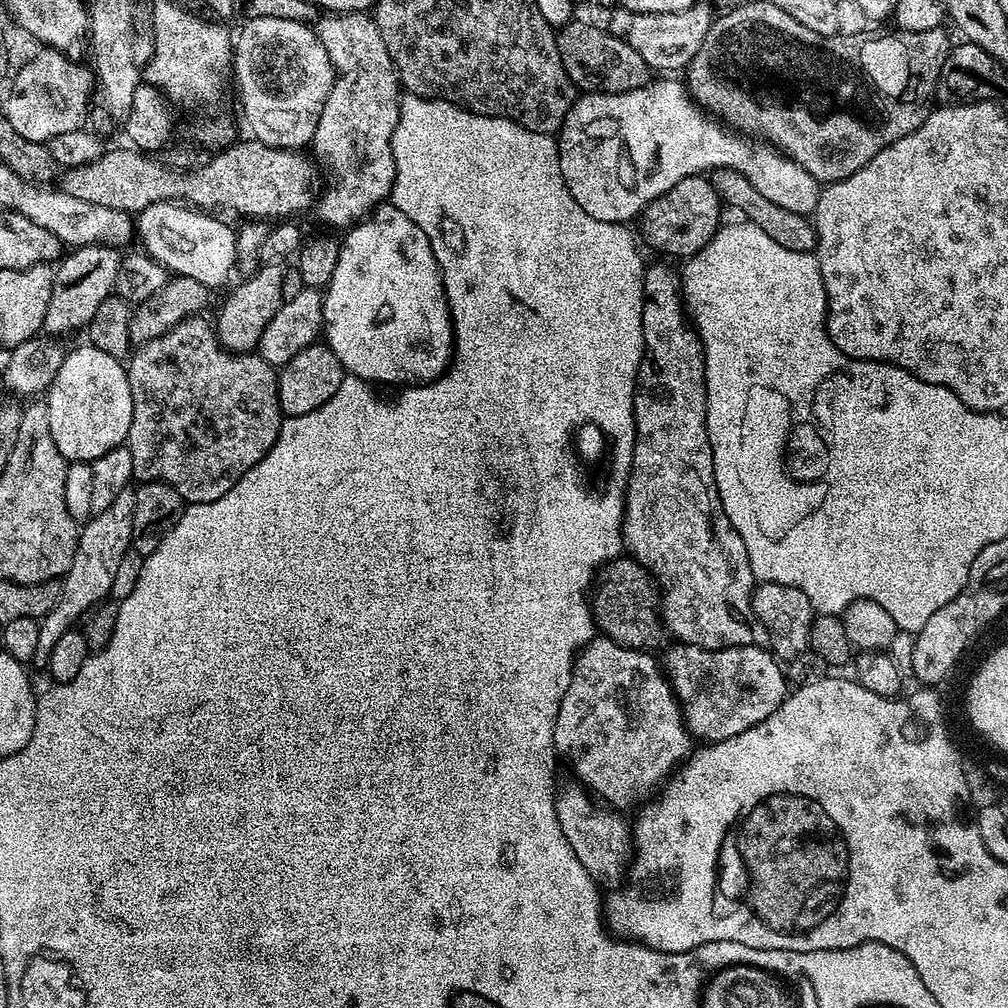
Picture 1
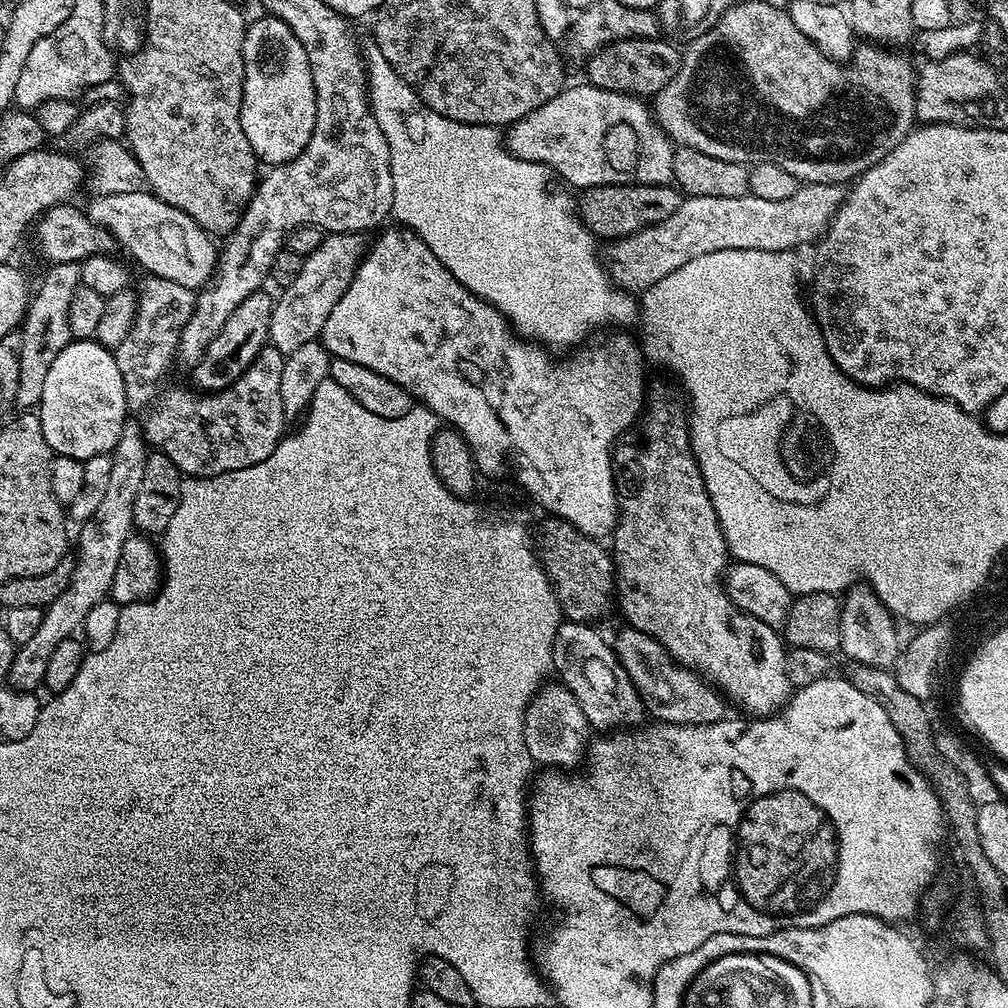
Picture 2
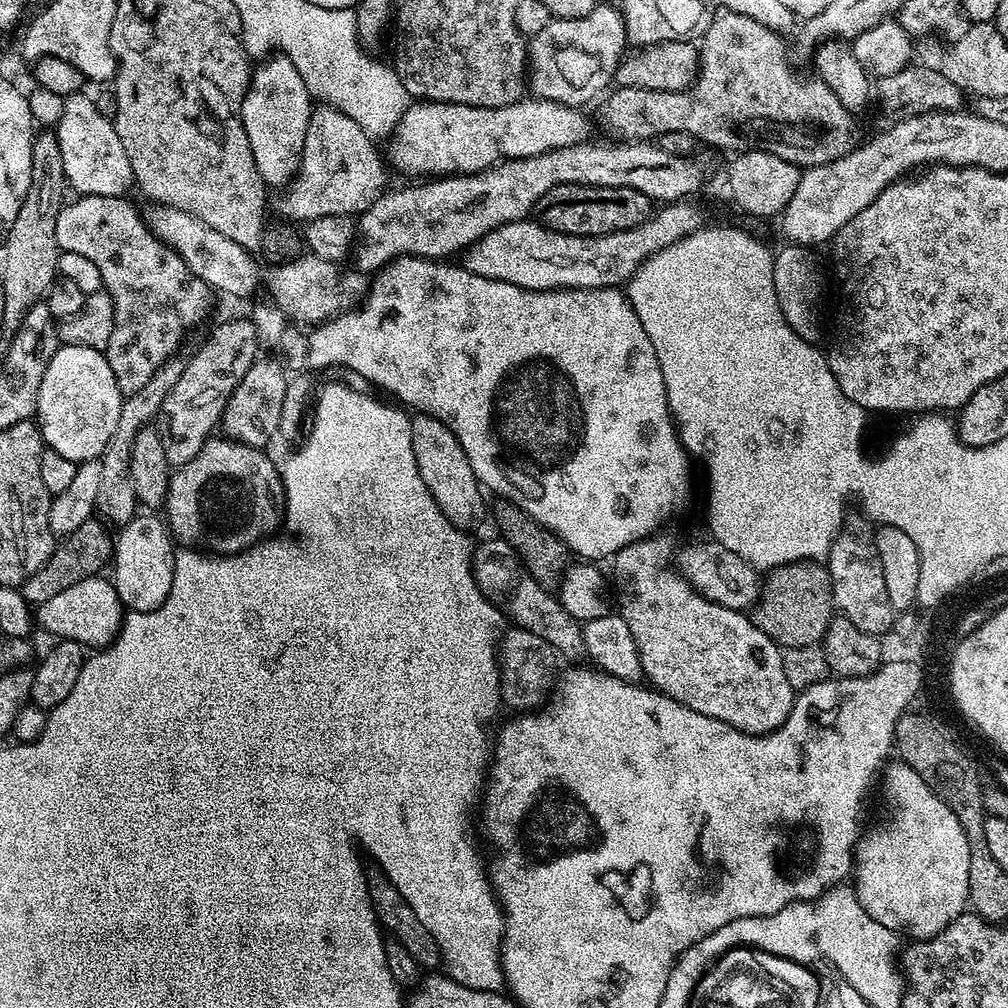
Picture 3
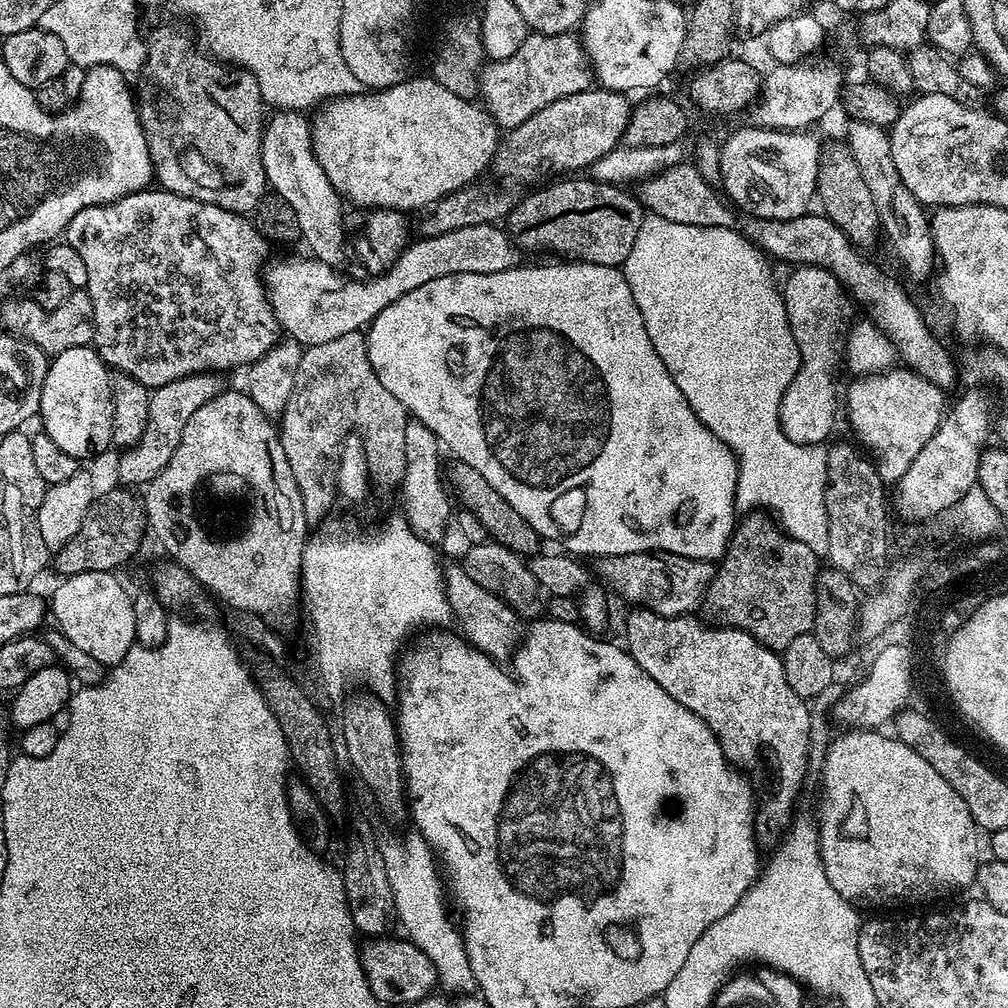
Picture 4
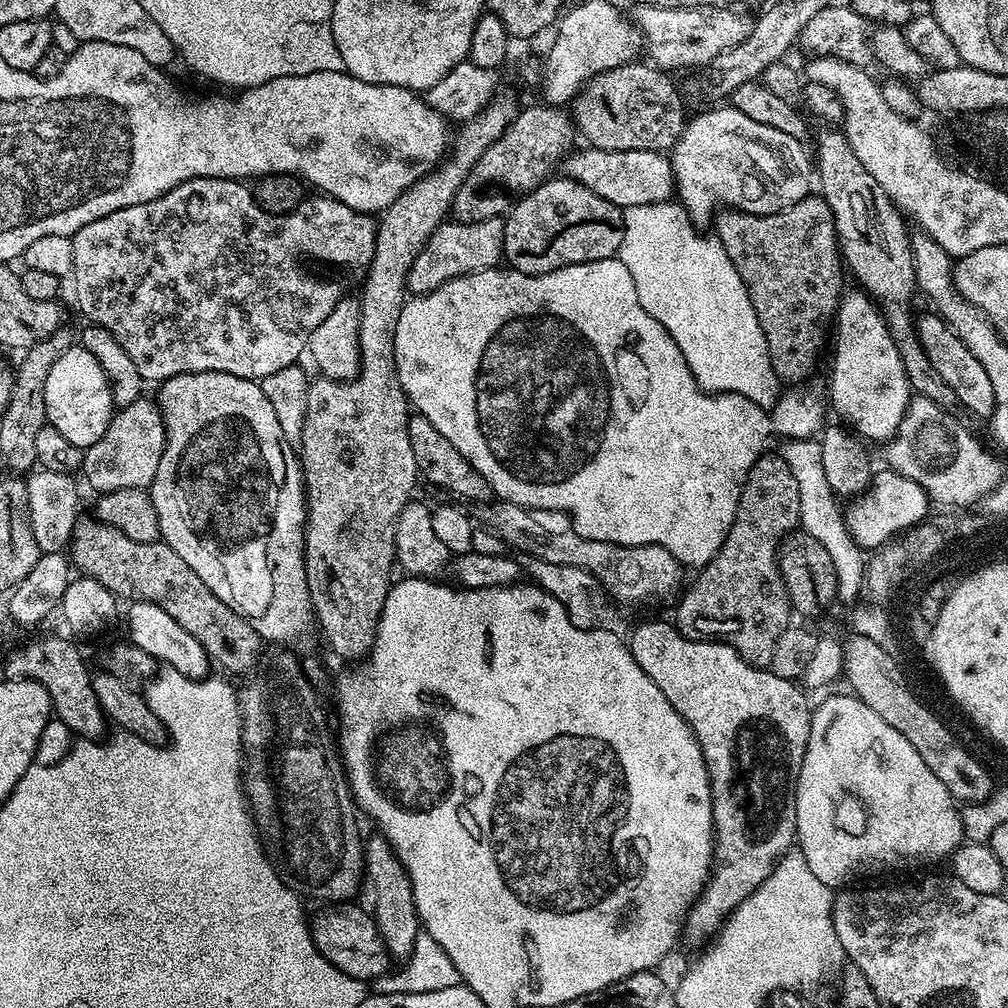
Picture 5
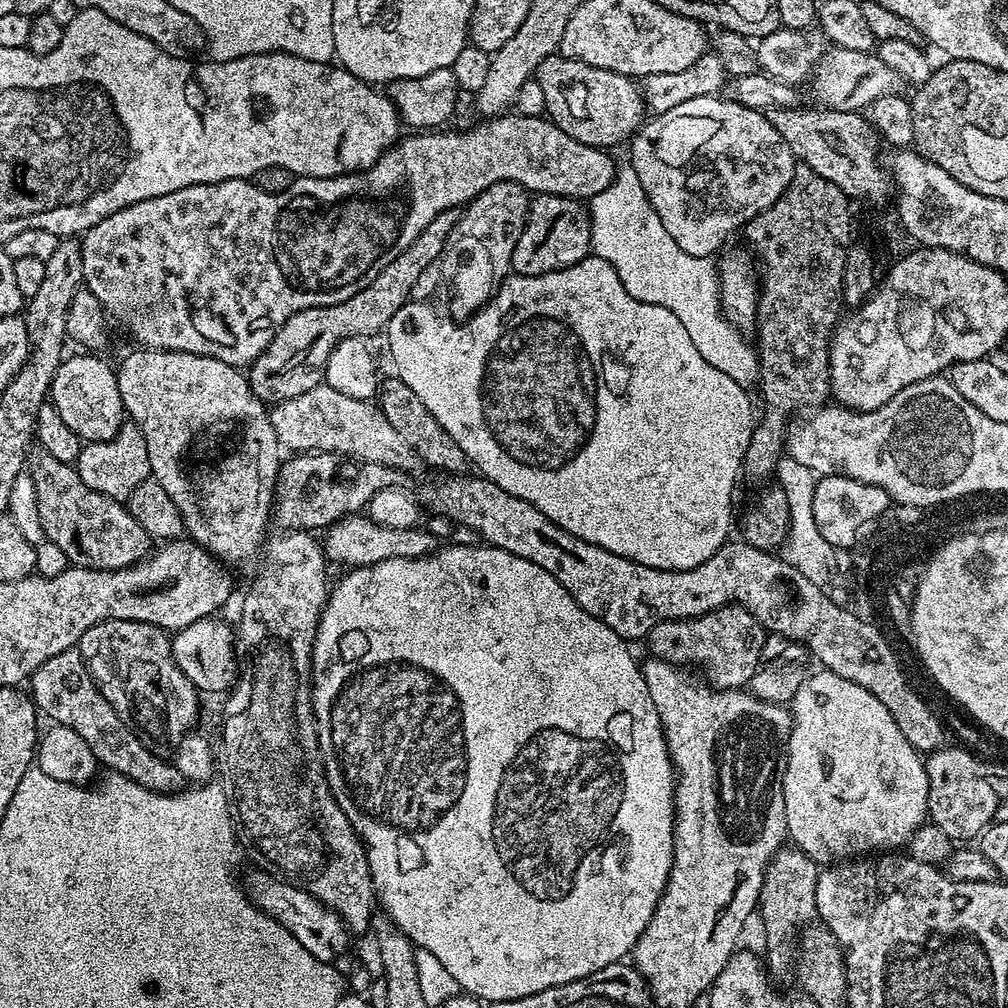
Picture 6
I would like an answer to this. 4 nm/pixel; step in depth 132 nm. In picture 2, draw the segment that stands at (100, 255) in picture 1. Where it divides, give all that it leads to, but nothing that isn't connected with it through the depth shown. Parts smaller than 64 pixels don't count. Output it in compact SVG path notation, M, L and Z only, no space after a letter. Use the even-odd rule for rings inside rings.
M79 263L52 264L49 269L49 272L41 278L40 285L37 288L35 285L28 302L28 310L24 314L24 323L19 329L22 346L20 347L20 373L18 374L16 408L20 410L32 410L39 405L42 398L42 386L46 383L46 373L50 371L50 366L54 366L54 358L58 358L61 350L73 341L68 315L70 314L70 298L74 298L74 290L78 290L78 286L81 284L80 265Z

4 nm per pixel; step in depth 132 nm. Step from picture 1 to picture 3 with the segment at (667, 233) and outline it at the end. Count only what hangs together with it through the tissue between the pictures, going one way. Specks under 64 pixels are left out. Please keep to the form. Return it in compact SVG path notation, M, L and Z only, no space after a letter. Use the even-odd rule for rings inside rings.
M585 184L554 186L539 200L534 209L545 228L579 236L601 236L625 232L653 215L654 204L646 194L629 188L591 188Z

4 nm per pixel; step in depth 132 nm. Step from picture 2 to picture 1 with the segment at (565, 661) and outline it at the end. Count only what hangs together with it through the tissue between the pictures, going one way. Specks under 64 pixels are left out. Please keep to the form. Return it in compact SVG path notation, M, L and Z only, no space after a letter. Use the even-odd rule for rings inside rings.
M589 640L576 653L572 681L560 703L556 724L551 728L553 749L574 761L572 766L577 776L602 795L606 803L612 804L618 800L622 808L636 803L639 805L651 788L663 785L675 773L694 748L693 737L684 726L672 687L662 675L657 659L655 662L650 656L653 655L647 651L623 648L612 640Z

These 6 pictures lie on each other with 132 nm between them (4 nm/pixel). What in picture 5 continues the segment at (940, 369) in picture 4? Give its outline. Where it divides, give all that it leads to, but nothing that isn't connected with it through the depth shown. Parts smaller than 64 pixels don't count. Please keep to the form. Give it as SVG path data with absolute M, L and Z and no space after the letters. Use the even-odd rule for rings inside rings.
M591 146L573 151L563 161L562 172L567 179L577 180L586 190L594 190L598 198L614 202L620 209L643 204L663 204L674 196L676 179L672 176L672 161L663 151L602 150ZM928 310L924 317L919 317L916 324L917 336L921 342L930 364L955 394L957 403L964 406L976 416L989 419L994 408L994 390L987 377L986 370L978 362L974 354L954 334L953 330L944 319L936 315L935 311Z

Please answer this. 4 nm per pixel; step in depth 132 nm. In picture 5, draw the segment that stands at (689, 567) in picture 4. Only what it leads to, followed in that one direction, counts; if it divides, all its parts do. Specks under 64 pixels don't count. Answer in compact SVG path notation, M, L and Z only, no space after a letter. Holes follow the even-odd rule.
M496 500L477 505L473 519L489 532L502 539L509 549L530 553L558 565L585 568L599 577L602 587L611 599L634 604L652 598L664 598L681 587L683 567L679 560L657 544L618 544L582 538L572 530L567 533L549 534L530 517L529 509L508 501Z

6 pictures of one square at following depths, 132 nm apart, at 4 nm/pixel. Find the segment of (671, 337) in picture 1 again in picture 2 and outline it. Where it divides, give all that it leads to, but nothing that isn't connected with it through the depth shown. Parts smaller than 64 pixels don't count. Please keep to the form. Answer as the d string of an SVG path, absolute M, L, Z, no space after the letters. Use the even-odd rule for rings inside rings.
M656 380L653 384L651 381L647 385L646 403L642 409L642 419L638 424L638 429L640 428L640 449L635 452L632 448L617 447L614 452L614 464L616 467L614 480L618 485L618 515L616 527L610 536L610 541L612 540L612 544L610 543L610 555L614 565L614 596L618 601L618 608L620 604L621 614L628 619L625 621L631 627L650 634L653 639L657 640L664 647L664 651L668 653L669 657L679 667L688 668L691 672L695 672L703 677L713 688L723 693L731 703L733 700L742 711L749 712L749 717L763 718L765 716L775 716L788 703L794 692L790 678L786 678L786 658L788 657L786 644L782 639L781 633L775 627L763 624L760 620L756 620L754 617L748 616L747 613L737 609L725 591L725 581L722 577L730 564L728 543L720 529L718 514L714 510L712 499L706 494L706 486L700 473L700 467L692 453L692 443L688 437L688 412L686 411L685 401L681 399L681 389L675 383L672 384L667 384L664 380Z

